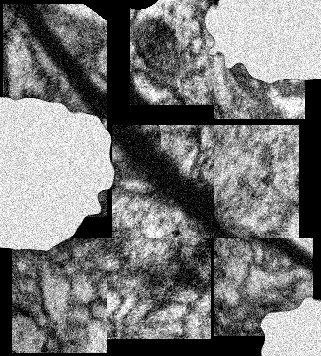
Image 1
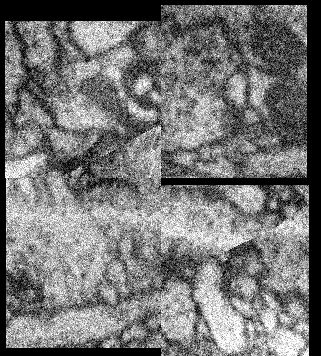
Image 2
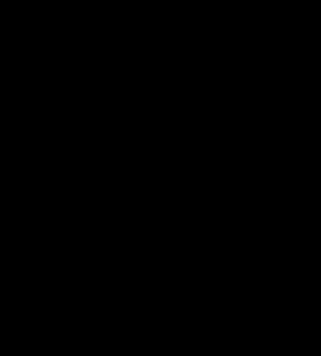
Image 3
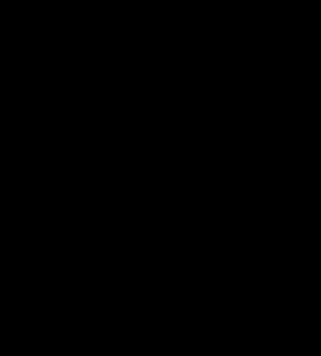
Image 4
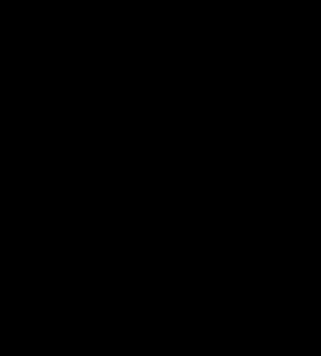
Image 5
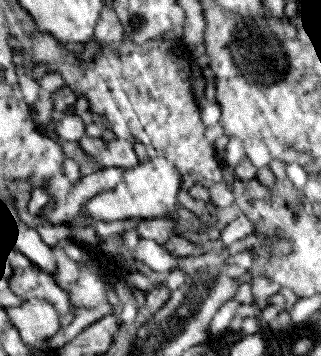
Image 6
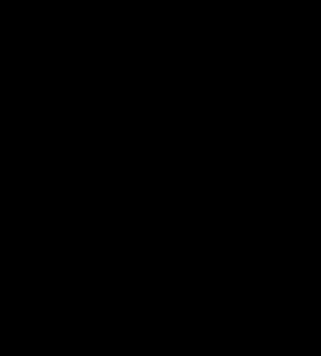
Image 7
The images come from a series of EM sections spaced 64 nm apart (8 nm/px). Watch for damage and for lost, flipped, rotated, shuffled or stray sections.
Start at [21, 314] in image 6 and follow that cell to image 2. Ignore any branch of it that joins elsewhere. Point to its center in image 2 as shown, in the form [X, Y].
[172, 308]

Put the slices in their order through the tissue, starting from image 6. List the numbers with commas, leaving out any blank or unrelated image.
6, 1, 2

